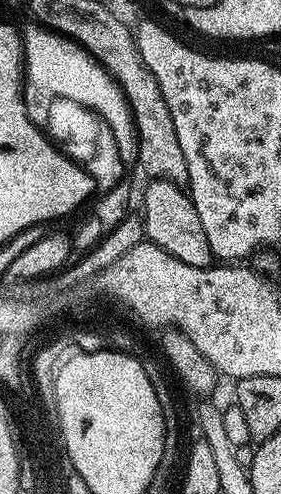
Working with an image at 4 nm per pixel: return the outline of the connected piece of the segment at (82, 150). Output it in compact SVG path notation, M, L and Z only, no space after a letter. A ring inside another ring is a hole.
M23 91L25 94L25 106L29 112L29 118L34 121L38 129L44 131L59 146L62 153L72 157L78 165L82 165L89 174L93 176L93 184L98 190L106 191L115 187L122 178L126 176L127 166L120 161L118 144L115 141L115 135L112 134L111 127L104 121L100 115L91 107L83 106L72 99L53 99L49 101L49 113L41 111L41 105L37 99L33 99L33 91Z

